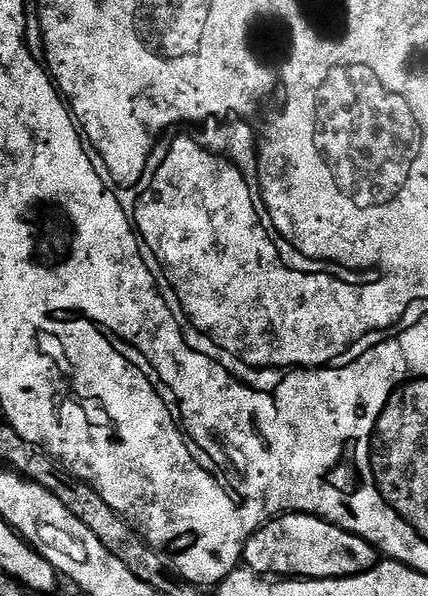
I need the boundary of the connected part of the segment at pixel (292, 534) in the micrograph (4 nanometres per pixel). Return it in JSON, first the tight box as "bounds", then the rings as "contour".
{"bounds":[244,512,380,580],"contour":[[[292,512],[279,516],[263,524],[246,544],[244,553],[245,567],[257,572],[263,578],[301,578],[304,580],[343,580],[349,576],[358,576],[362,572],[370,572],[380,562],[380,553],[364,538],[352,534],[348,530],[340,530],[340,526],[329,524],[319,516],[306,516],[303,512]]]}

